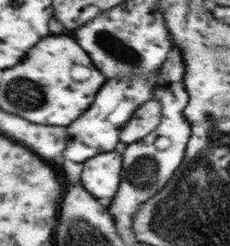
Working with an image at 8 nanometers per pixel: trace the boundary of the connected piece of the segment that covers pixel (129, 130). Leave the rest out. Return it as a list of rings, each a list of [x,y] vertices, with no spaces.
[[[154,99],[147,100],[135,110],[127,125],[121,128],[120,141],[124,145],[139,141],[160,124],[161,118],[161,104]]]

